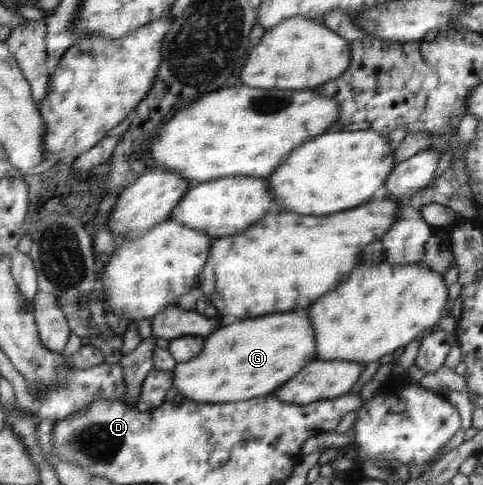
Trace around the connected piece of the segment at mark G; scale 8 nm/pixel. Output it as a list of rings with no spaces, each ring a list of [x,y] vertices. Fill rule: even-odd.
[[[300,307],[298,310],[272,313],[246,320],[229,320],[205,338],[205,345],[197,357],[176,363],[173,370],[173,386],[184,399],[195,402],[238,402],[266,396],[287,383],[307,363],[317,360],[315,341],[307,308]]]

